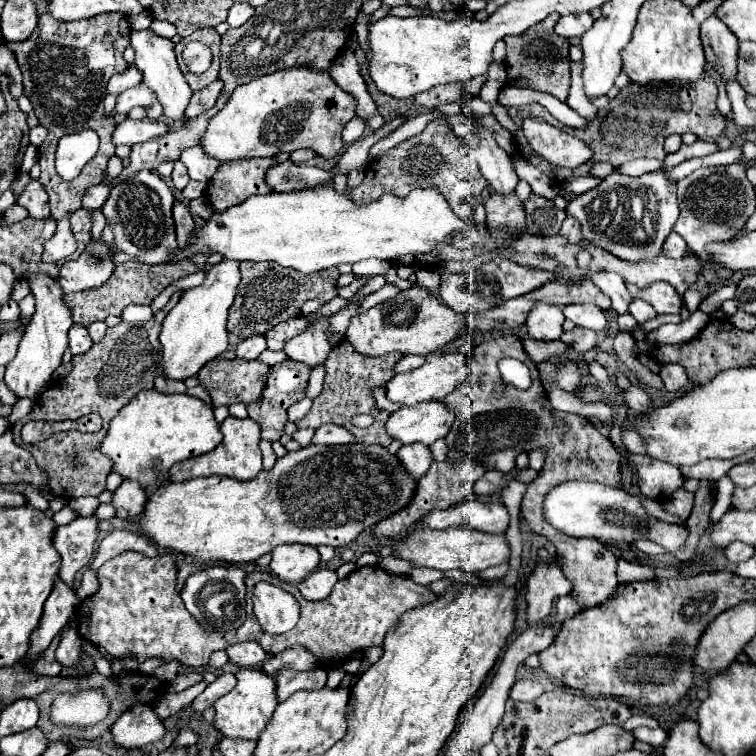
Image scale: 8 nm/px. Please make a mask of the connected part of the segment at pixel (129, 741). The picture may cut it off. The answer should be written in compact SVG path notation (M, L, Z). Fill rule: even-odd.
M138 703L124 711L124 715L112 725L114 743L122 749L146 747L148 743L162 739L164 733L166 729L162 719L150 705L144 703Z

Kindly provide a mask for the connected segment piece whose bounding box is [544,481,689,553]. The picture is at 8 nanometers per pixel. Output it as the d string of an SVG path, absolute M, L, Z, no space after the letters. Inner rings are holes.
M570 481L554 487L544 501L544 517L558 531L572 537L596 537L602 543L636 543L638 539L650 539L670 553L676 553L684 545L689 530L677 524L664 523L650 517L644 509L644 495L630 495L624 489L606 487L590 481Z

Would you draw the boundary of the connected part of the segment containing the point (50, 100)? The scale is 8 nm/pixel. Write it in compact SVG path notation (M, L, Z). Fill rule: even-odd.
M44 13L40 15L40 23L32 33L32 39L26 39L24 43L4 41L4 45L16 53L22 69L24 95L32 101L40 125L48 129L46 141L38 147L38 163L42 167L40 183L48 193L50 212L56 223L68 219L70 213L82 207L84 191L104 181L108 159L114 155L116 145L112 143L112 133L116 129L116 121L114 117L106 115L104 97L108 79L128 67L122 59L122 53L128 47L128 31L130 23L116 13L104 13L80 21L56 21L50 13ZM82 129L92 129L98 133L100 149L76 179L64 181L54 167L56 145L62 135Z

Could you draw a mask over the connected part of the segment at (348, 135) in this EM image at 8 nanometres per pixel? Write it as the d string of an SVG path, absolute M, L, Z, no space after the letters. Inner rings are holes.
M354 117L350 123L346 123L346 127L342 131L342 141L346 145L352 145L354 141L358 141L364 135L364 131L366 131L366 123L362 119Z

